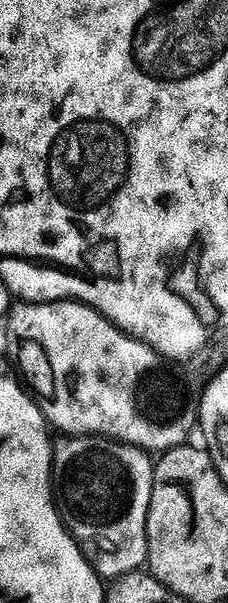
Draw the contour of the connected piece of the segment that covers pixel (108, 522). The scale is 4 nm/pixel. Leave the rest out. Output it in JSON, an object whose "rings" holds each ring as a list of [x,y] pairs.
{"rings":[[[64,436],[55,443],[52,451],[52,480],[64,524],[101,579],[115,580],[137,573],[147,563],[146,524],[154,480],[154,462],[145,451],[107,438]]]}

